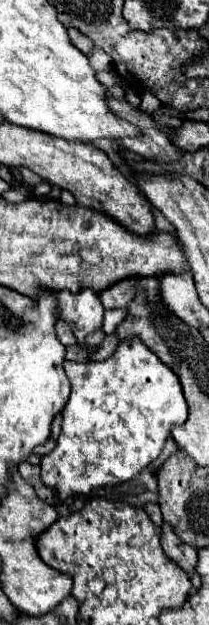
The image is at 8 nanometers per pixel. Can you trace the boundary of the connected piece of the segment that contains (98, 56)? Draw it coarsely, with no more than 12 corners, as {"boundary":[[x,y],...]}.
{"boundary":[[94,47],[89,62],[95,71],[109,71],[112,58]]}

